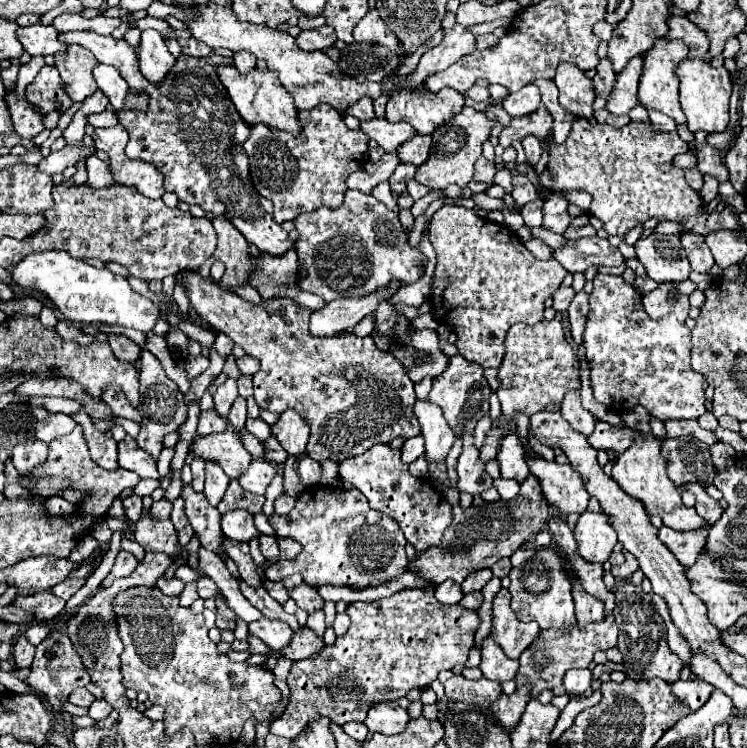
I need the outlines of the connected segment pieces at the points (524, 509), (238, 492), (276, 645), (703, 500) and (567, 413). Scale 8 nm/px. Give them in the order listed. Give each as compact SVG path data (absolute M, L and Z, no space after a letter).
M529 475L521 483L521 491L513 501L493 501L485 503L481 509L467 509L463 511L459 507L459 491L449 487L445 491L445 497L453 505L453 523L449 525L447 533L443 535L443 541L439 547L431 547L425 553L419 553L419 559L409 561L409 569L415 573L423 573L423 577L431 577L435 585L451 579L461 583L471 571L479 571L485 567L491 567L501 557L511 557L513 551L517 551L525 541L535 541L535 535L545 529L549 521L549 505L543 497L541 483L535 479L535 475Z
M231 479L229 487L227 487L227 493L223 495L221 503L217 505L219 513L227 513L227 511L233 511L233 509L243 509L243 511L249 511L249 513L261 513L263 511L263 505L265 505L265 497L263 495L251 495L247 491L243 491L243 487L239 485L237 479Z
M265 617L255 623L249 623L249 633L257 635L265 645L269 645L275 651L287 649L293 639L293 631L287 623L265 619Z
M687 483L687 485L679 487L679 489L681 489L681 491L691 491L691 493L697 497L695 509L697 509L697 513L699 513L709 525L713 525L713 523L721 517L723 509L721 509L719 501L715 501L713 497L709 497L703 485L699 485L699 483Z
M579 391L567 393L567 397L565 397L563 403L561 403L561 415L563 415L563 419L565 419L575 431L579 431L579 433L585 435L585 437L589 437L589 435L593 433L595 423L597 423L597 417L595 417L591 411L587 411L587 409L581 407Z

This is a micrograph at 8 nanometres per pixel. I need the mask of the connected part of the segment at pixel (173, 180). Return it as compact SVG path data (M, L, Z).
M93 31L61 33L59 39L67 45L77 43L89 49L99 63L115 65L129 83L131 93L147 93L147 111L117 111L119 123L129 133L125 149L129 159L153 163L165 177L165 189L177 193L179 201L201 205L209 215L227 217L263 253L283 255L293 247L287 233L273 219L271 201L261 197L251 181L249 157L243 149L243 143L249 139L249 125L239 117L217 75L217 67L233 65L233 59L219 55L201 59L181 53L165 79L151 83L139 69L135 49L123 39L117 41L111 35L97 35Z

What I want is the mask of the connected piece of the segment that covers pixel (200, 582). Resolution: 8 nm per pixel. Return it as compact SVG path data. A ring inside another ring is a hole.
M201 575L195 579L195 585L197 585L197 593L201 599L207 599L207 597L215 597L215 593L219 591L215 581L211 581L209 575Z

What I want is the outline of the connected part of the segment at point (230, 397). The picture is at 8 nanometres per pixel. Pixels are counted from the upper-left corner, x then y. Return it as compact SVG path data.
M229 377L225 383L221 383L221 385L217 387L217 393L213 395L217 413L219 413L221 417L227 417L233 401L235 401L235 397L237 397L237 379L231 379L231 377Z

